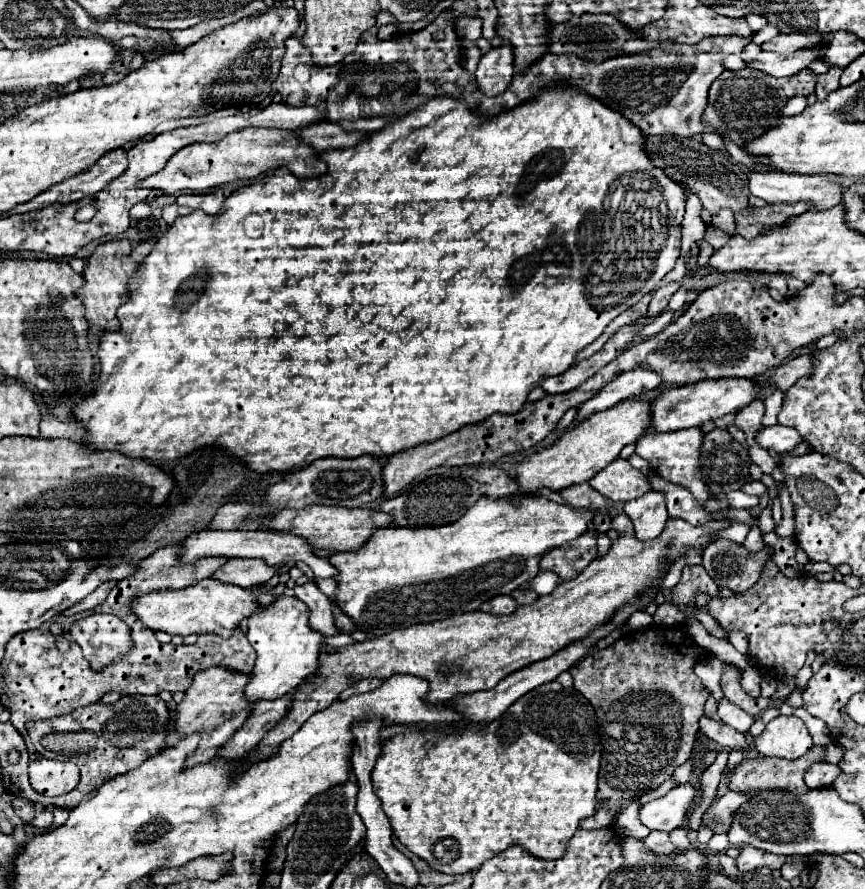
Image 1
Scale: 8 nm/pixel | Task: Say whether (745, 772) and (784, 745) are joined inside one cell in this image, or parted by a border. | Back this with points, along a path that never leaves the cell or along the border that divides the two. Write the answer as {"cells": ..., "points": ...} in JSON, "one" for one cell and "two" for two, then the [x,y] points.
{"cells":"two","points":[[754,752],[764,757],[799,759],[800,757],[802,757],[802,755],[805,755],[813,747],[813,744]]}

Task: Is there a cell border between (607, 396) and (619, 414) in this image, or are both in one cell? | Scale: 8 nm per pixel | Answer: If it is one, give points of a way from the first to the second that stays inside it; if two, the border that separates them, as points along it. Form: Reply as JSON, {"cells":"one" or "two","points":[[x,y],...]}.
{"cells":"two","points":[[575,424],[579,424],[584,419],[589,419],[594,413],[605,411],[626,399],[639,398]]}

